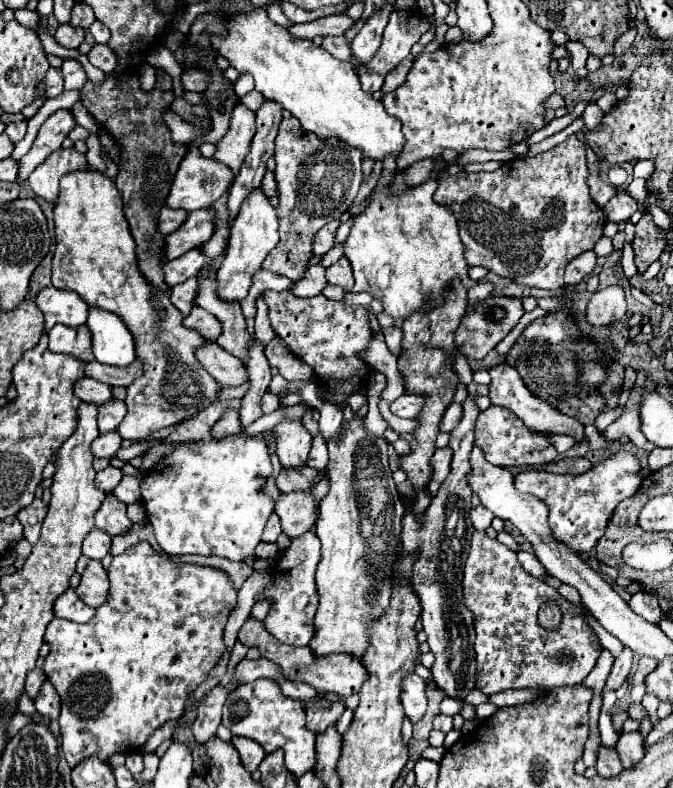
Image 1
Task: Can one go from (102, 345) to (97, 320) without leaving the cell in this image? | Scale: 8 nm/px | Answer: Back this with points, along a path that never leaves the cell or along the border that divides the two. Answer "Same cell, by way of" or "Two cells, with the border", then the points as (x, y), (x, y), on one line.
Same cell, by way of (106, 332)

